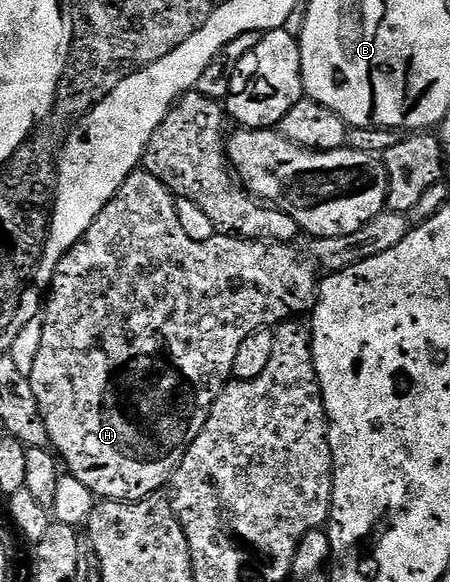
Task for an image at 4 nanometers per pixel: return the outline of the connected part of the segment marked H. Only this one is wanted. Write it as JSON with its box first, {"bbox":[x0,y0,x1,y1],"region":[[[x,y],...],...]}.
{"bbox":[27,169,319,503],"region":[[[138,169],[129,175],[115,197],[107,201],[99,217],[95,217],[91,229],[87,229],[81,242],[74,245],[59,261],[43,303],[41,348],[39,353],[35,353],[35,365],[27,378],[35,395],[37,412],[47,429],[48,446],[63,464],[64,470],[102,500],[116,499],[118,503],[134,503],[137,499],[158,494],[164,488],[161,486],[170,482],[173,472],[183,461],[185,451],[195,441],[195,437],[199,437],[203,425],[207,425],[213,403],[224,391],[225,384],[230,382],[239,345],[243,345],[251,333],[273,329],[292,320],[293,311],[301,311],[305,306],[306,310],[314,302],[319,286],[318,268],[308,258],[301,259],[295,248],[287,243],[270,245],[220,233],[214,234],[207,241],[191,241],[191,237],[187,237],[179,225],[177,199],[173,192],[168,191],[147,170]]]}

